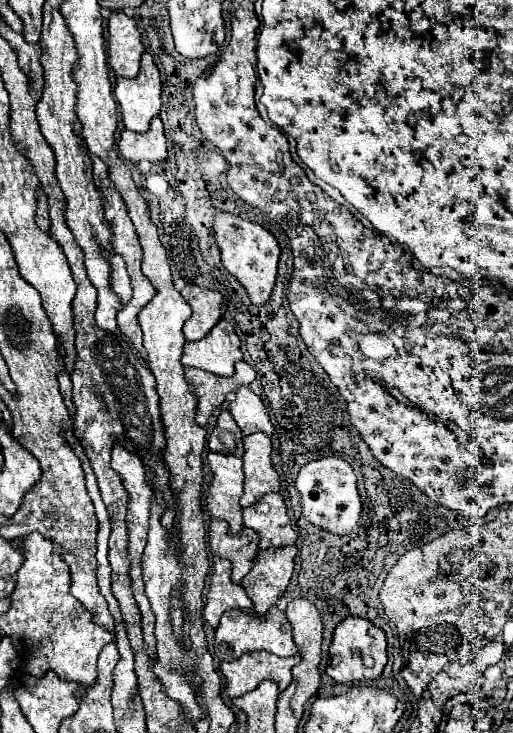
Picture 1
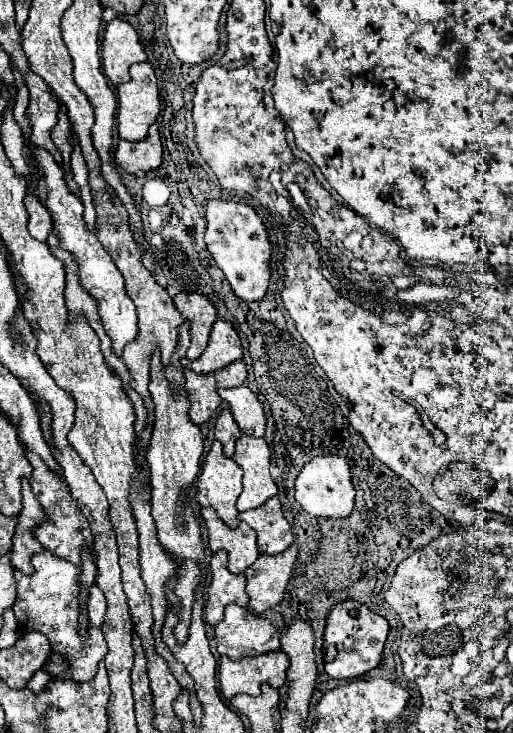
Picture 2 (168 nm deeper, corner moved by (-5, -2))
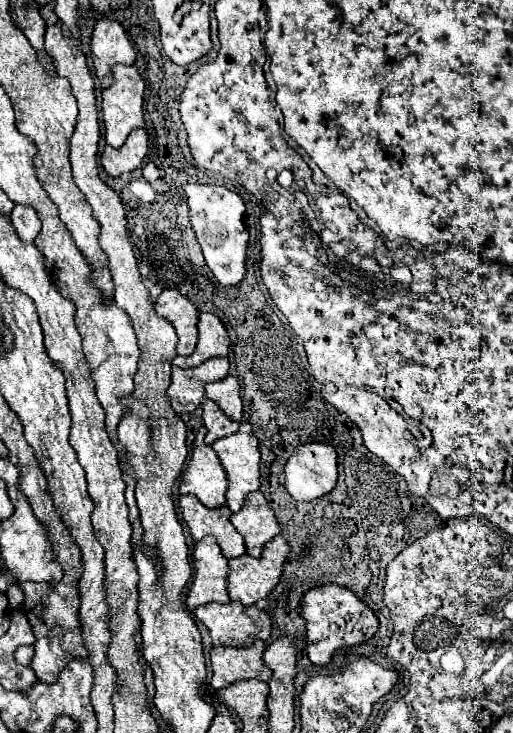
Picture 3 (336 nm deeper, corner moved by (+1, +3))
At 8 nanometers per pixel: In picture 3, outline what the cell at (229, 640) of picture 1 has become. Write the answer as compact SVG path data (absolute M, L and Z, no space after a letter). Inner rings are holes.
M240 602L228 604L204 604L196 606L192 614L210 630L210 638L214 646L236 646L244 648L250 646L254 640L266 640L270 636L270 616L256 606L242 606Z

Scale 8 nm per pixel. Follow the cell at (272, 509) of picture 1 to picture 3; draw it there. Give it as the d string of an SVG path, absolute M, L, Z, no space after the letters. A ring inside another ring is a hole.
M250 492L244 498L240 512L230 516L230 522L244 536L246 554L252 558L260 558L262 546L280 534L274 512L260 492Z

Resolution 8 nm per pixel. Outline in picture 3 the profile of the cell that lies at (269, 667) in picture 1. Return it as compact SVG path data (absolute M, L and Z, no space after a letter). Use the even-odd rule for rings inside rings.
M256 640L246 648L212 648L210 650L210 666L212 666L212 678L210 686L214 690L220 690L224 686L230 686L240 680L270 680L270 670L262 662L264 642Z

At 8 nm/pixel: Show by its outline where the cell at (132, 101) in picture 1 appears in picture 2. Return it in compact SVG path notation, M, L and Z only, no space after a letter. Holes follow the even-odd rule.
M150 61L130 67L130 81L118 85L118 133L126 141L140 141L158 119L158 79Z

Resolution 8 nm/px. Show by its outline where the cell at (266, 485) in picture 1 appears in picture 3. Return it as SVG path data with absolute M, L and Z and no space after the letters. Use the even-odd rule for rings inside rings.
M238 430L232 436L216 440L212 448L218 454L228 476L226 506L236 512L240 510L244 496L260 488L258 438L254 434Z

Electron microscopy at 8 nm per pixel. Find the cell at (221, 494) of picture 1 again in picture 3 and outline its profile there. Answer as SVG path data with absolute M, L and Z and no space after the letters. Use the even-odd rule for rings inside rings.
M200 428L200 432L194 438L192 456L186 464L178 490L180 494L194 494L200 502L204 502L204 506L216 508L226 504L224 494L228 478L212 446L204 444L204 434L206 430Z

